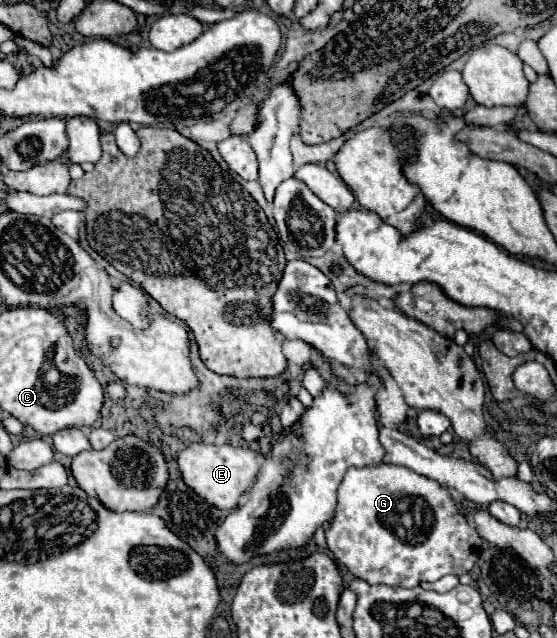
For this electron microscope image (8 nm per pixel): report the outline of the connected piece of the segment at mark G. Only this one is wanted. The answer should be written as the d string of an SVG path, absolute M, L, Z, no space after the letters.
M378 464L364 468L350 468L338 488L338 508L326 530L328 550L338 564L346 566L356 578L370 584L414 588L420 582L434 582L446 574L462 576L478 562L484 540L478 536L474 524L458 514L458 502L452 500L450 490L436 480L424 478L408 468Z

